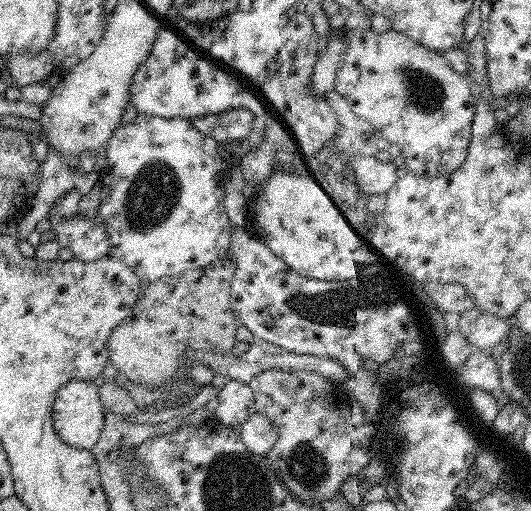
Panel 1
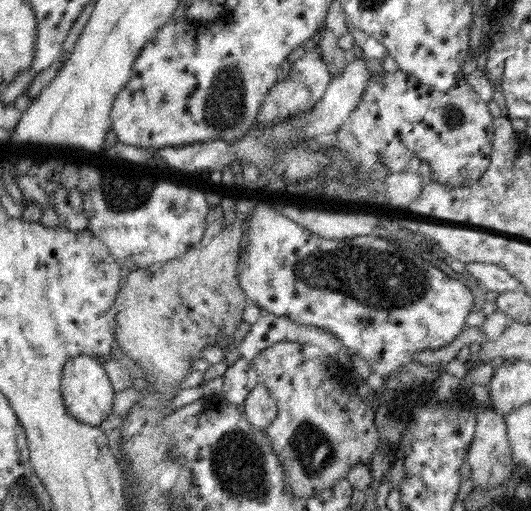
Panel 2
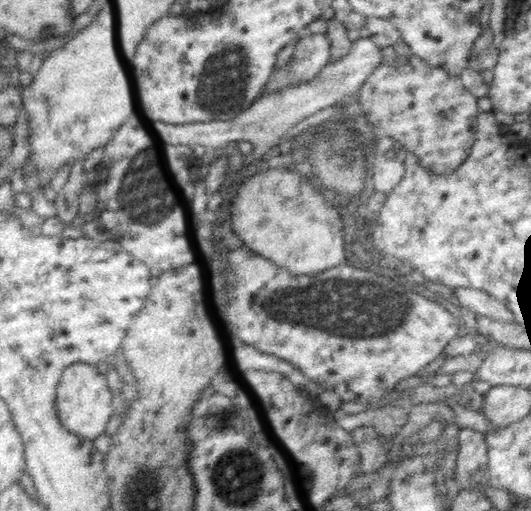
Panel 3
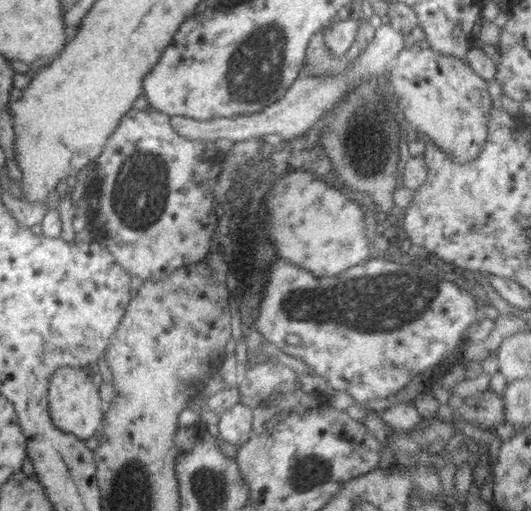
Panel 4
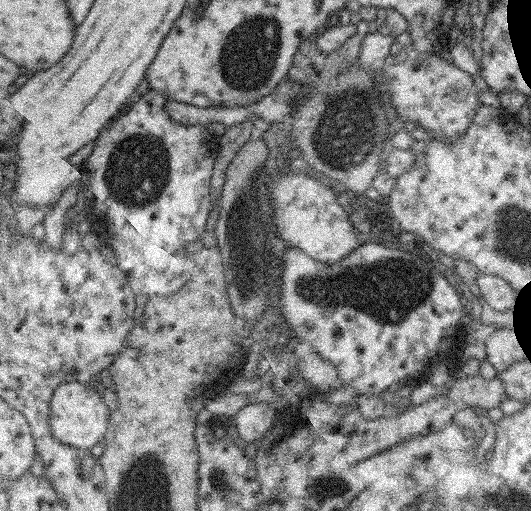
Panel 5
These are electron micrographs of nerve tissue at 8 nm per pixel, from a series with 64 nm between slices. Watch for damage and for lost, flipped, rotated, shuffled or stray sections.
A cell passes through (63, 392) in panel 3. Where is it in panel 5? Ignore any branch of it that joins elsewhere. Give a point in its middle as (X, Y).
(80, 415)

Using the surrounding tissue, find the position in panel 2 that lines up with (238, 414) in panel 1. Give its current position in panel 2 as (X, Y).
(241, 392)

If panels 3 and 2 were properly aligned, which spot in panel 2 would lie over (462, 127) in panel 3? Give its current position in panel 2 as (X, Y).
(481, 133)

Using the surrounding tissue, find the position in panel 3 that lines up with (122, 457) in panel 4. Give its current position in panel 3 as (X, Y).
(132, 453)

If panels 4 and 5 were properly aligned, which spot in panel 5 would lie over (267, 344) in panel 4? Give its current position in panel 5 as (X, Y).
(277, 328)

